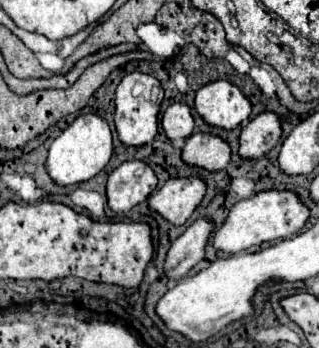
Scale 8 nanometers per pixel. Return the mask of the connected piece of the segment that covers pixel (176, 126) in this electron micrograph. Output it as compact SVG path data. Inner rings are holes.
M175 102L175 104L171 104L165 110L161 124L163 124L163 130L165 130L165 134L167 134L169 140L191 136L193 128L195 128L191 106L187 102Z

